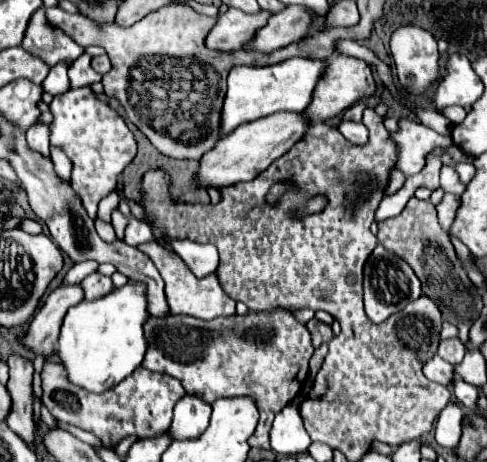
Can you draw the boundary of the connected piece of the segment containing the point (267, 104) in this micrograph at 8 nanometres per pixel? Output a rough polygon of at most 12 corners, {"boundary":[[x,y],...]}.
{"boundary":[[327,60],[235,66],[223,132],[303,112]]}

